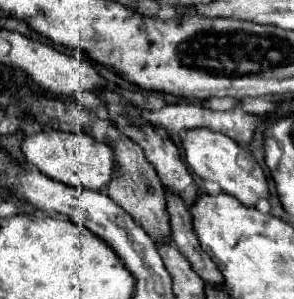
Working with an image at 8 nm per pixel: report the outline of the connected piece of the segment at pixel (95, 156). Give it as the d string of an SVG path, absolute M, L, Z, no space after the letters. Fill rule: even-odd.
M46 130L38 134L28 134L22 142L22 152L26 156L26 162L34 168L38 168L42 174L70 186L90 188L104 192L108 182L118 172L114 164L114 152L108 144L96 142L88 134L80 132L62 132L62 130Z

